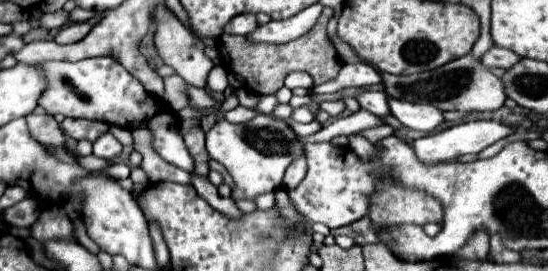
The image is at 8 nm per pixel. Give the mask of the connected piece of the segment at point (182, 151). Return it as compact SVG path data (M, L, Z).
M91 57L83 59L79 63L41 63L49 89L45 91L39 105L49 115L65 115L65 117L83 117L83 119L97 119L105 123L115 123L127 129L139 129L147 127L155 141L155 151L171 165L177 165L185 171L193 171L195 163L189 155L185 141L181 135L177 135L177 119L175 113L167 109L167 105L161 99L155 99L143 91L143 85L117 61L111 57Z

